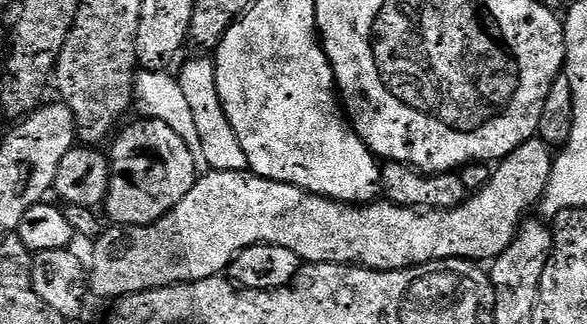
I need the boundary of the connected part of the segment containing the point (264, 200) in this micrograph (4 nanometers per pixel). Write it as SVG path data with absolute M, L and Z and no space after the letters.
M536 136L521 144L508 158L494 167L489 184L474 191L467 201L453 210L410 210L394 206L386 200L370 204L348 204L310 194L308 190L293 184L274 182L259 174L245 170L211 170L207 175L196 177L193 188L164 218L158 218L147 226L112 225L94 239L95 251L89 258L89 290L99 298L118 300L146 290L162 286L179 286L183 282L196 282L222 275L245 248L266 244L284 246L289 252L297 252L304 263L320 262L338 266L364 266L366 270L407 270L410 266L429 266L437 262L470 260L486 263L517 236L527 214L543 201L551 173L555 167L552 147Z

